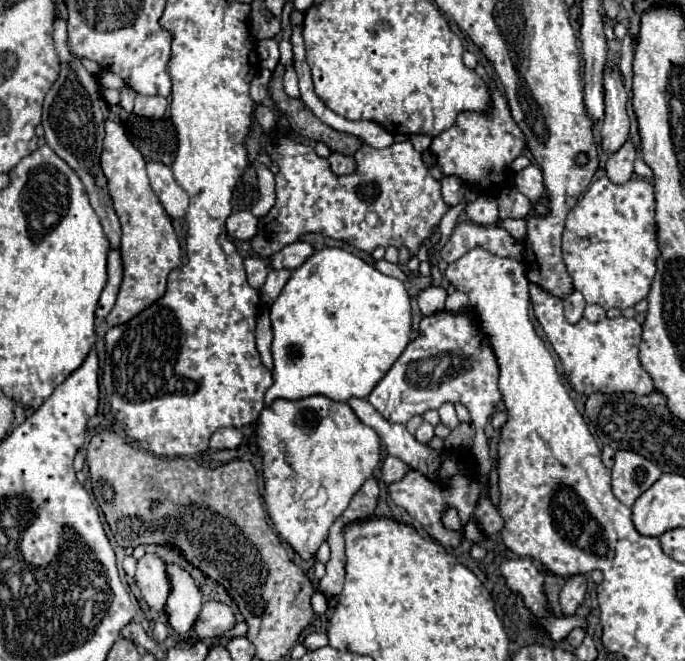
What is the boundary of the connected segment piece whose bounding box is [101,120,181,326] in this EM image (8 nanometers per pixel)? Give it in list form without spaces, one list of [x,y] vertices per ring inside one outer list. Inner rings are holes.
[[[111,120],[105,122],[101,166],[107,176],[115,212],[119,214],[123,226],[123,236],[121,236],[123,284],[113,310],[105,318],[109,326],[119,326],[129,322],[133,316],[143,312],[147,306],[151,306],[155,300],[159,300],[165,294],[167,274],[181,266],[181,246],[177,242],[169,214],[159,204],[159,198],[149,186],[145,160],[141,152],[129,142],[123,126]]]

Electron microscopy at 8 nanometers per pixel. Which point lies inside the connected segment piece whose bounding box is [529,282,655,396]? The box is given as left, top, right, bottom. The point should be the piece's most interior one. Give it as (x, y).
(602, 357)

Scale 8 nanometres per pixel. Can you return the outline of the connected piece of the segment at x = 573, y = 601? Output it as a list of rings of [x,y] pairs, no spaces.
[[[575,574],[567,580],[567,584],[561,590],[561,608],[567,616],[573,616],[577,606],[583,602],[587,592],[587,576],[585,574]]]

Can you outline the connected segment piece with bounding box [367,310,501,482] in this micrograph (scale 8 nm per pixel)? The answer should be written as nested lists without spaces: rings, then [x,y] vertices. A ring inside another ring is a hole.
[[[447,310],[425,316],[419,324],[419,336],[409,342],[391,370],[383,376],[383,380],[369,394],[369,402],[389,420],[407,424],[411,416],[423,414],[427,410],[439,408],[445,402],[461,402],[477,428],[477,436],[471,452],[477,458],[479,476],[483,482],[489,478],[491,460],[489,460],[489,442],[483,432],[485,422],[495,412],[495,406],[501,400],[501,392],[497,388],[499,380],[499,364],[495,352],[489,344],[487,334],[481,330],[475,316],[451,314]]]

